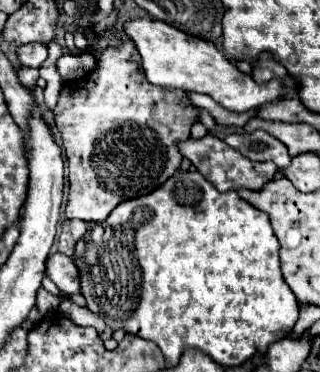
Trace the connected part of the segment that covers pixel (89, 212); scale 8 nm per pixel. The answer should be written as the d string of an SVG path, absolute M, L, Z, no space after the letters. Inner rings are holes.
M121 42L101 52L97 66L79 80L65 82L53 110L55 126L61 130L63 148L69 162L69 202L65 216L69 220L79 218L85 222L103 222L111 210L123 200L139 198L165 184L181 166L179 142L189 138L191 126L199 120L199 108L191 104L185 90L171 90L147 82L143 76L141 58L135 44Z

